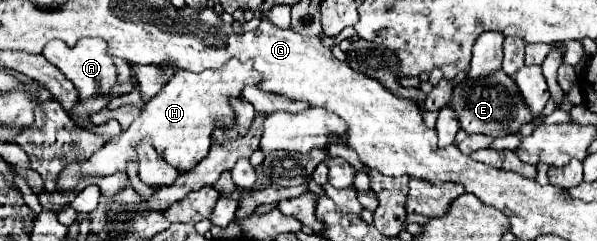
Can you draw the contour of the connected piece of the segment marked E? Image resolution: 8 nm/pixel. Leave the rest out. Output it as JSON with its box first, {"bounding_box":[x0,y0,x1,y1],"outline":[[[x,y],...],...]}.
{"bounding_box":[448,71,532,137],"outline":[[[496,71],[496,73],[492,73],[488,77],[480,77],[480,79],[464,79],[462,83],[454,85],[448,107],[452,107],[456,111],[460,127],[466,133],[484,133],[490,137],[518,133],[520,125],[532,119],[532,113],[524,105],[516,83],[504,71]]]}

